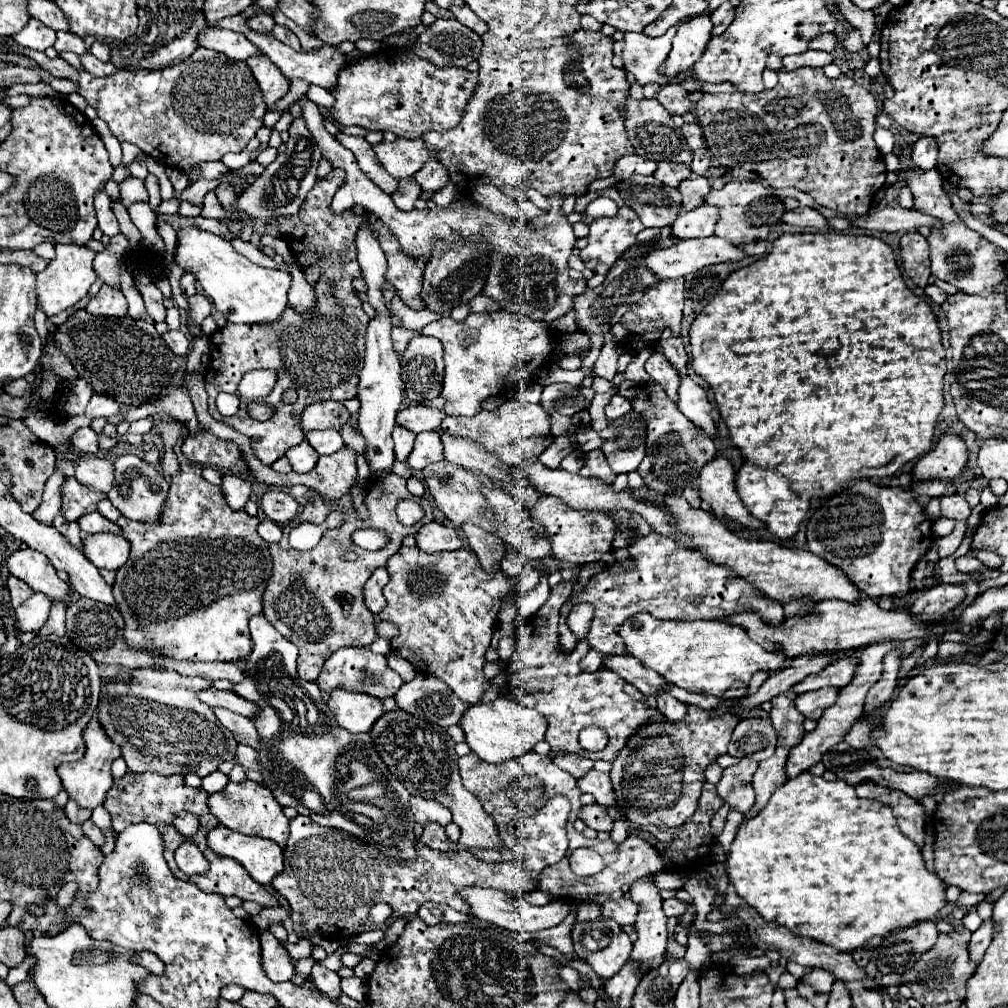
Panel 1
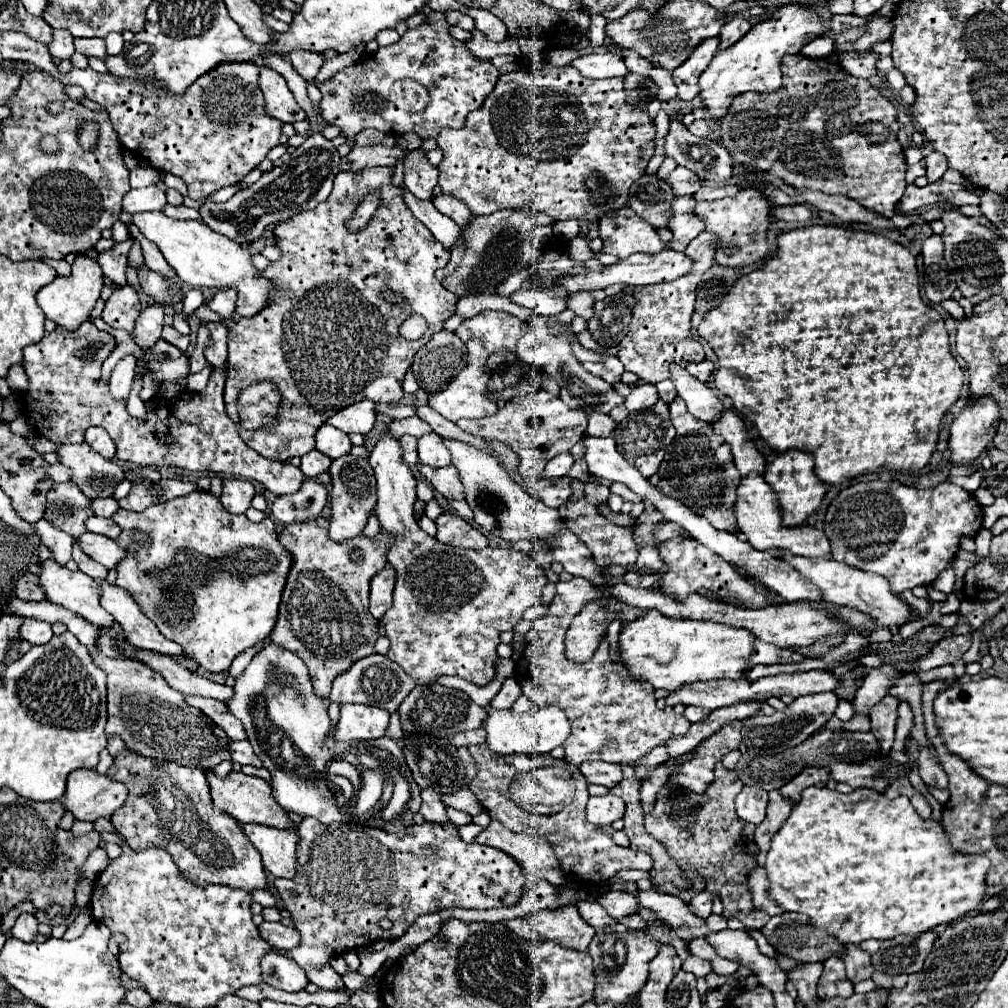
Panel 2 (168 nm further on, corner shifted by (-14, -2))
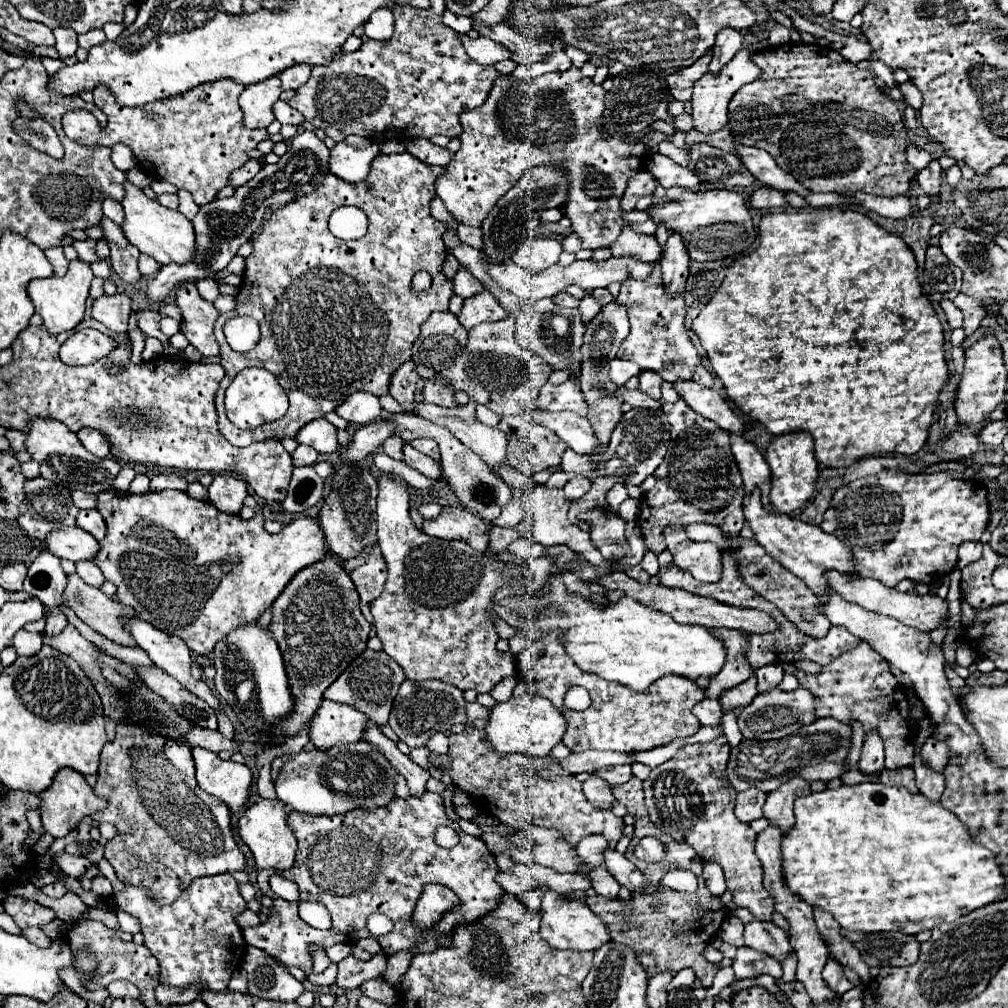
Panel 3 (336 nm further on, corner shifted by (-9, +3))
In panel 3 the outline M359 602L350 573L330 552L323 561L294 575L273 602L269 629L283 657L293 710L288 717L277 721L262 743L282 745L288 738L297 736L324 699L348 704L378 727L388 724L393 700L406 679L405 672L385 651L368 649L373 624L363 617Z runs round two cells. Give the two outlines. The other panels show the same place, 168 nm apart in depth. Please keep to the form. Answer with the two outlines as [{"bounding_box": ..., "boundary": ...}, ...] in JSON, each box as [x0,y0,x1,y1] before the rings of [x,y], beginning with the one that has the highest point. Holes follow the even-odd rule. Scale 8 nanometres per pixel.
[{"bounding_box":[262,552,373,746],"boundary":[[[330,552],[326,553],[326,558],[323,561],[307,566],[297,575],[294,575],[282,594],[273,602],[273,615],[269,629],[273,633],[283,657],[285,672],[293,697],[293,710],[288,717],[277,721],[275,728],[270,732],[270,736],[266,736],[262,743],[270,746],[282,745],[288,738],[297,736],[303,726],[317,712],[321,701],[324,700],[324,692],[328,686],[339,678],[356,656],[368,649],[369,632],[371,632],[373,624],[363,617],[359,602],[359,595],[357,595],[355,585],[352,584],[350,573],[344,570],[342,563]]]},{"bounding_box":[324,650,406,726],"boundary":[[[364,650],[347,665],[339,678],[328,686],[324,699],[348,704],[359,713],[365,714],[374,725],[385,726],[389,722],[389,714],[393,700],[397,697],[401,683],[406,679],[405,672],[385,651]]]}]

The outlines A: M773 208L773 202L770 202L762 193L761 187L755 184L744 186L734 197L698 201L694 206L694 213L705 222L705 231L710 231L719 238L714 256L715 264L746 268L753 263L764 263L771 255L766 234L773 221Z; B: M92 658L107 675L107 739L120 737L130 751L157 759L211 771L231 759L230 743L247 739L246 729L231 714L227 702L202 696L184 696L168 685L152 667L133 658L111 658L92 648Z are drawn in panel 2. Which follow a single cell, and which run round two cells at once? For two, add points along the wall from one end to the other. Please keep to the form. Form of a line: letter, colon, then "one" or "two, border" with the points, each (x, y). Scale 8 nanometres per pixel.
A: one
B: two, border (185, 696), (185, 699), (192, 706), (195, 706), (204, 713), (232, 740)

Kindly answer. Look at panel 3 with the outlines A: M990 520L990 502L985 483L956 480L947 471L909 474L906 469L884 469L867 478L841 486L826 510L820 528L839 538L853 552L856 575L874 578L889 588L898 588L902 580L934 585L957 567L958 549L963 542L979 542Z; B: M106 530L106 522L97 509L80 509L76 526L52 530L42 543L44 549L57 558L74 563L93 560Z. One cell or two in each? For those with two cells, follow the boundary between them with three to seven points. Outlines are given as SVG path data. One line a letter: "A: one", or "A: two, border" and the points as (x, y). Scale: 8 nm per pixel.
A: one
B: two, border (76, 525), (84, 529), (98, 542)

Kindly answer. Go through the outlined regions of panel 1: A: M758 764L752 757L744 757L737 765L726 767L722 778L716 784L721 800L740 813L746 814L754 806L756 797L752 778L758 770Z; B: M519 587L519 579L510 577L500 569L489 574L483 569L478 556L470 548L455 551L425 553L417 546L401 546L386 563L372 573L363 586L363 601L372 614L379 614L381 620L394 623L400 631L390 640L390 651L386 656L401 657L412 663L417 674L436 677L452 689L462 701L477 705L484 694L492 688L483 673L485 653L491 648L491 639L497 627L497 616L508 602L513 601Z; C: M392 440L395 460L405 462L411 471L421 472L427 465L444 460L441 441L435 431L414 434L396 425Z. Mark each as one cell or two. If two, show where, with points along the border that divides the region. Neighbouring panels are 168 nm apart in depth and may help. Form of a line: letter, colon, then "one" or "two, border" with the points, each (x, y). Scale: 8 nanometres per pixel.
A: one
B: two, border (385, 568), (388, 579), (382, 593), (386, 601), (379, 614)
C: two, border (416, 434), (411, 448), (405, 461)

